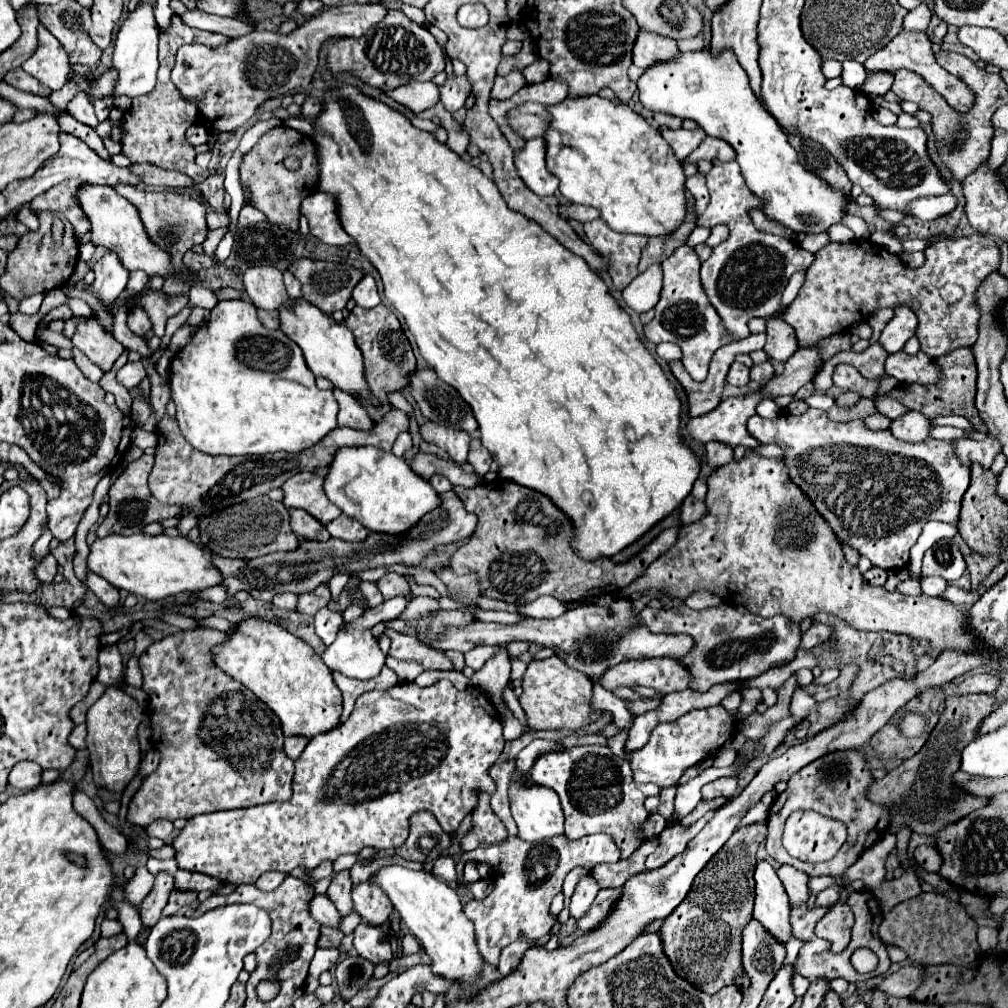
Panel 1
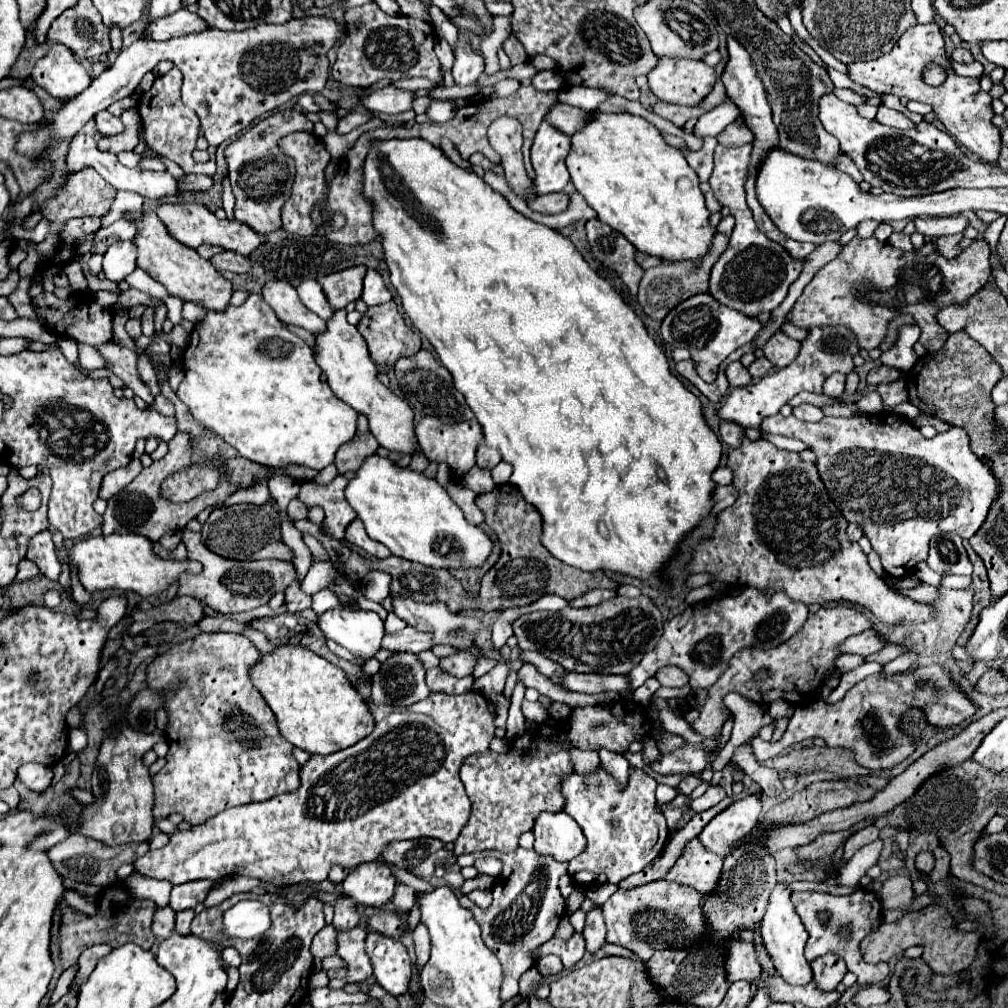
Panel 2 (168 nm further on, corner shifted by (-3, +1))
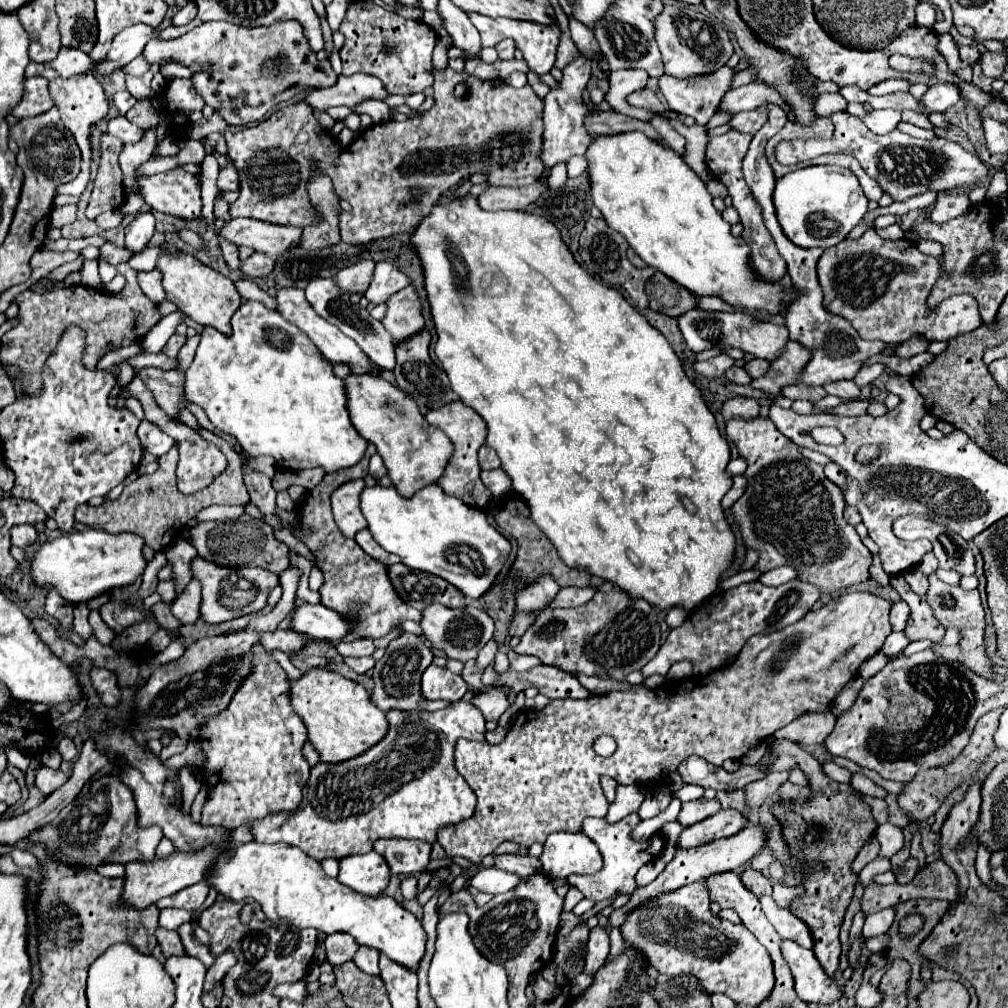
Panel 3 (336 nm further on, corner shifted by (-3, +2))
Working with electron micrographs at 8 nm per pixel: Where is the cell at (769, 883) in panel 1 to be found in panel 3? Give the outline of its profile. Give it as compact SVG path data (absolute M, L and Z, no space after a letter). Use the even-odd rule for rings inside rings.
M793 940L781 942L781 954L787 960L793 978L795 978L795 992L805 1002L823 1002L831 1004L839 1000L839 988L833 986L835 982L827 978L821 964L815 960L811 950L805 950Z

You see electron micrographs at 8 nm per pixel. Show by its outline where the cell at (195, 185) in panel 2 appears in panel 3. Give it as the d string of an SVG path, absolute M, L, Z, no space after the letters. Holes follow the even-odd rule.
M229 164L229 166L219 170L217 188L219 190L237 190L237 172L235 172L233 164Z

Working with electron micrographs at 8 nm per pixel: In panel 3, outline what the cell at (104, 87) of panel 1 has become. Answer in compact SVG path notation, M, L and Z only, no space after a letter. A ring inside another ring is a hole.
M295 20L275 22L261 28L207 22L181 38L151 40L143 50L143 58L151 66L159 66L163 60L175 60L185 66L195 62L203 64L199 72L193 72L193 88L231 128L253 126L265 118L273 106L299 98L307 88L329 88L337 80L329 60L317 58L303 34L303 26Z

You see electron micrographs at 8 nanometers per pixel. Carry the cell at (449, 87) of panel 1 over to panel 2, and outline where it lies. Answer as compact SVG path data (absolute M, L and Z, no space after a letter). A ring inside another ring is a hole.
M459 35L457 45L453 49L455 53L455 65L453 65L453 77L459 87L475 85L477 77L483 73L483 57L471 49L471 41L465 35Z

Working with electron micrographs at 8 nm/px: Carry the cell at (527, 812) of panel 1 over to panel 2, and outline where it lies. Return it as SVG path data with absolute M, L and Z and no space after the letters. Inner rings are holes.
M565 811L563 813L541 813L537 817L533 833L535 833L535 847L533 847L535 853L545 855L545 857L553 857L555 861L571 861L573 857L583 853L583 849L587 847L583 831L575 823L575 819L569 817Z

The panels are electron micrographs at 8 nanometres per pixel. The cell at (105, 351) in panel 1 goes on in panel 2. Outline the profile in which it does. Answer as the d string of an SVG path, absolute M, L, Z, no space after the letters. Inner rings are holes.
M107 341L99 347L101 355L107 359L107 369L111 373L115 373L119 379L123 379L125 387L133 389L135 395L139 395L143 401L147 401L149 405L153 403L153 393L151 389L141 381L139 371L137 371L137 353L131 349L121 349L121 345L117 345L115 341Z

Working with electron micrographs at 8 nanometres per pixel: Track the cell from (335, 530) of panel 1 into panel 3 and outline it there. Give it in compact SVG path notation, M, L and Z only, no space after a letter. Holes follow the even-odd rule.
M363 528L361 532L357 532L355 542L357 542L357 544L359 544L371 558L383 562L385 566L389 566L389 564L397 564L397 562L399 562L399 556L389 554L389 552L385 552L383 548L379 548L379 544L375 544L375 540L373 540L373 536L367 532L367 528Z

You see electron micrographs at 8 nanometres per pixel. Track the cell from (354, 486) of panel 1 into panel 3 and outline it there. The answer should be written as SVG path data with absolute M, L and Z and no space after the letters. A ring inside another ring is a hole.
M375 484L361 492L361 512L381 548L397 554L411 570L445 578L471 598L479 598L489 590L511 550L509 540L489 524L483 510L475 510L445 494L439 484L427 484L411 498L401 496L395 486Z

